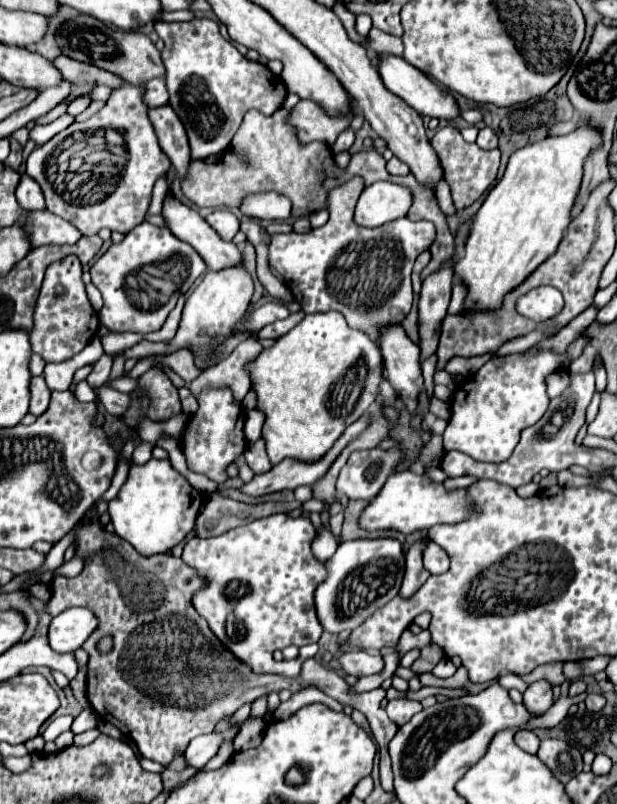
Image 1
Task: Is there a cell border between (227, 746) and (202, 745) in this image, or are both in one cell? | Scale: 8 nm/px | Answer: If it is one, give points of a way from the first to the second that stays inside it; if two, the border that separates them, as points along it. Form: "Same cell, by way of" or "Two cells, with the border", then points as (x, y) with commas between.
Two cells, with the border (203, 769), (203, 767), (219, 751), (220, 745), (224, 742), (224, 740), (234, 738)

